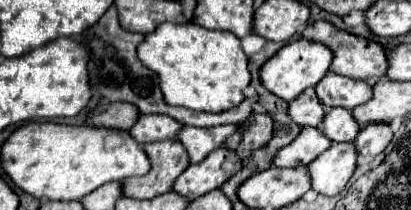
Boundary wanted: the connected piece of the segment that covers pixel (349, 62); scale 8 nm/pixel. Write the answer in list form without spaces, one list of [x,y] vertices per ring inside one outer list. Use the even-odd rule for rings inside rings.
[[[324,20],[322,22],[314,22],[302,32],[302,36],[308,38],[308,40],[316,40],[316,42],[328,44],[332,48],[334,60],[332,60],[330,70],[336,72],[336,74],[370,80],[370,78],[382,78],[386,74],[386,70],[388,70],[388,52],[386,52],[386,48],[382,44],[378,44],[374,40],[368,40],[368,38],[354,36],[354,34],[350,34],[346,30],[340,30],[332,22],[324,22]]]

